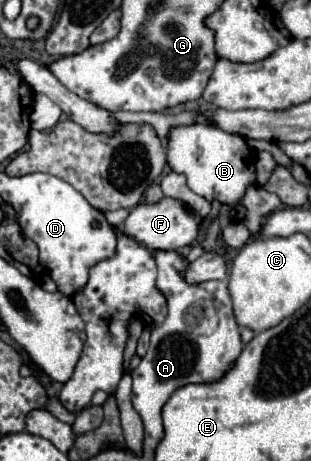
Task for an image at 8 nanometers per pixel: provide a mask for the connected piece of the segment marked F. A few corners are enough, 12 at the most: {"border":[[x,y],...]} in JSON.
{"border":[[179,200],[137,204],[123,234],[147,250],[179,250],[201,218]]}

